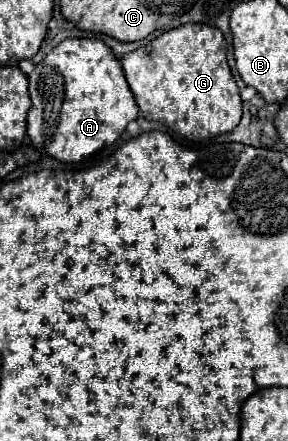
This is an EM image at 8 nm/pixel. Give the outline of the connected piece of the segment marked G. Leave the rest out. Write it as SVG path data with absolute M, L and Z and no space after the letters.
M202 23L180 25L124 55L120 63L144 119L158 121L194 143L230 133L240 123L242 99L226 61L220 29Z

